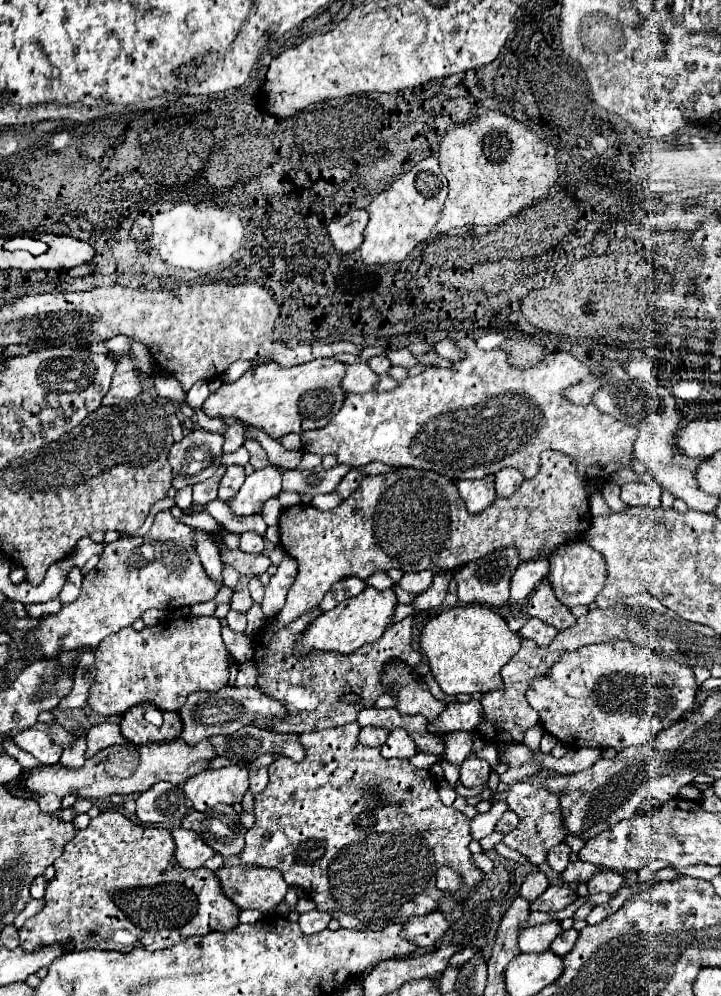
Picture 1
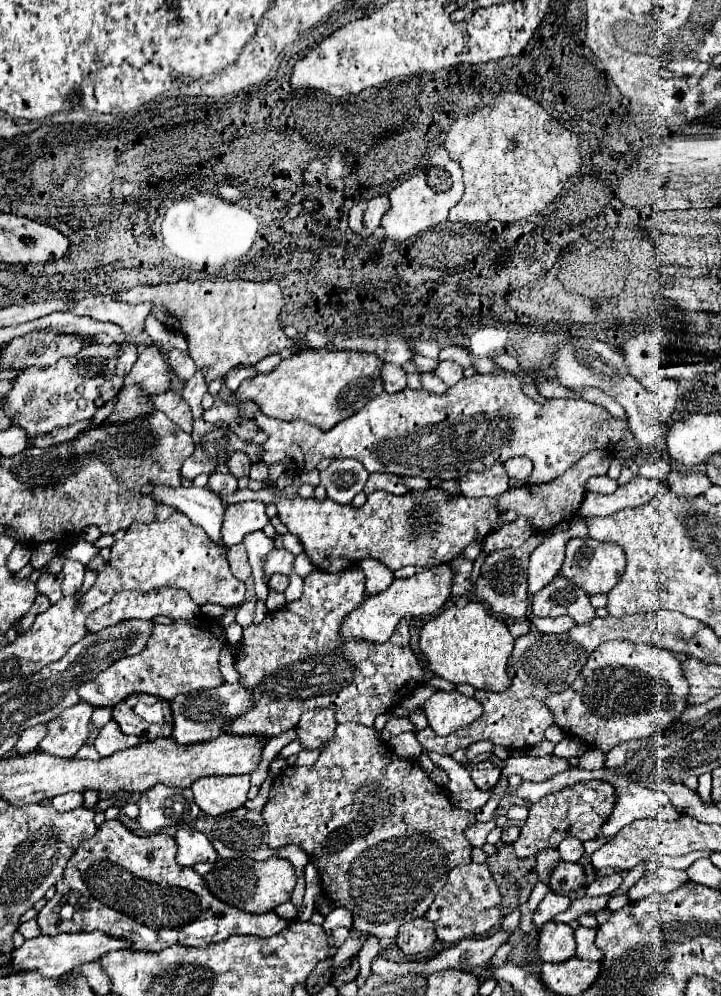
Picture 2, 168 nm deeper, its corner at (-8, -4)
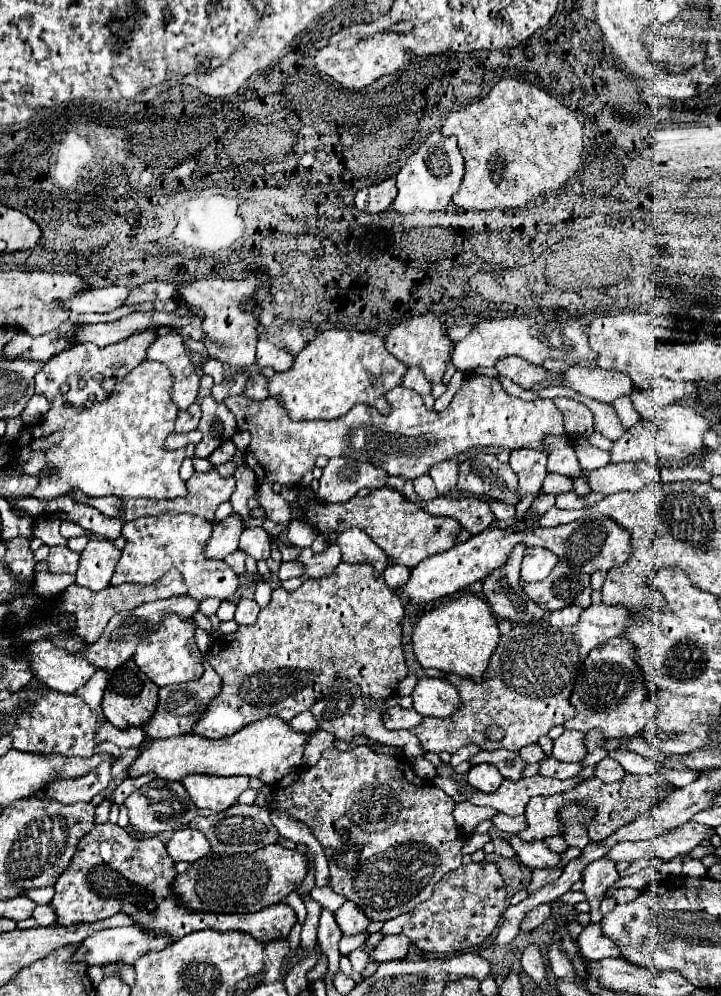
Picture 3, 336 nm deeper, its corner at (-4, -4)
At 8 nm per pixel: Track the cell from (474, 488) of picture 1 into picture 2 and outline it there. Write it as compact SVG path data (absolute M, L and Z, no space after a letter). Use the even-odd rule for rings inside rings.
M495 464L489 472L469 472L469 476L463 476L459 480L459 490L463 496L469 498L481 498L481 496L497 496L505 490L509 490L509 478L501 464Z

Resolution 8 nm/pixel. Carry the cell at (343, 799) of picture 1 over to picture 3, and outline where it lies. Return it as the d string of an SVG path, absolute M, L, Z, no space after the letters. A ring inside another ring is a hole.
M357 746L347 752L329 748L315 766L299 768L279 780L273 792L279 808L303 820L323 844L331 872L329 886L347 900L353 900L371 920L391 920L411 912L411 908L433 894L433 886L447 872L461 866L465 834L453 820L453 798L433 782L421 780L407 760L377 754L369 746Z

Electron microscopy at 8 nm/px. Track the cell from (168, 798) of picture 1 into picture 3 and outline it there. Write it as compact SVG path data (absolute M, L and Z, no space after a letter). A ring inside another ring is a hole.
M151 780L149 784L141 786L139 790L135 790L133 794L129 794L123 802L123 806L129 812L129 822L139 830L139 832L147 832L147 834L161 834L165 830L181 830L187 828L189 822L195 816L201 816L203 810L199 810L193 800L189 798L187 790L183 788L181 782L177 780Z

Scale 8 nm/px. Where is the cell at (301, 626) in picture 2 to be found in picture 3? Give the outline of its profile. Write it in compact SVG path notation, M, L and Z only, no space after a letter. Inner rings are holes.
M341 562L333 574L317 580L307 578L295 592L275 588L271 604L259 612L253 626L239 626L237 632L213 642L207 662L217 666L223 686L209 702L191 734L217 740L239 732L249 722L257 722L273 714L289 722L299 712L309 710L317 700L321 700L321 696L333 686L337 674L363 686L363 692L369 698L393 696L397 692L397 682L407 676L401 648L401 616L401 598L385 584L383 572L375 572L371 564Z

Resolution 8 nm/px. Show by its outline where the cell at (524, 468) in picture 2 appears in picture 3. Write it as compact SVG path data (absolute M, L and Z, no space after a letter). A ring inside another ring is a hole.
M533 448L513 450L509 464L519 476L519 494L523 498L541 490L541 484L547 474L547 454L545 452L539 452Z

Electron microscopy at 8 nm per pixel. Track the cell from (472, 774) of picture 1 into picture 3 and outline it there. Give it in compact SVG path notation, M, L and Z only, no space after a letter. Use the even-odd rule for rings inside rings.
M477 764L467 772L467 782L481 792L495 792L503 780L493 764Z

